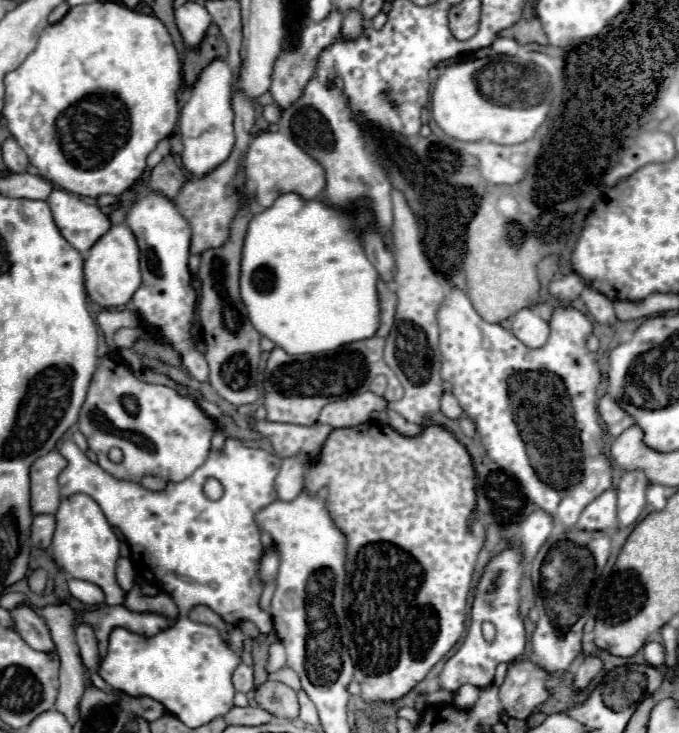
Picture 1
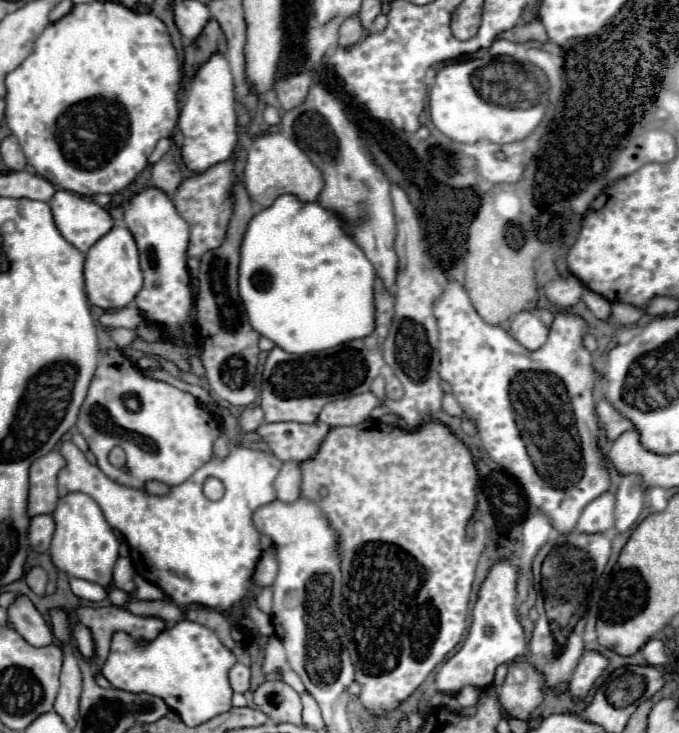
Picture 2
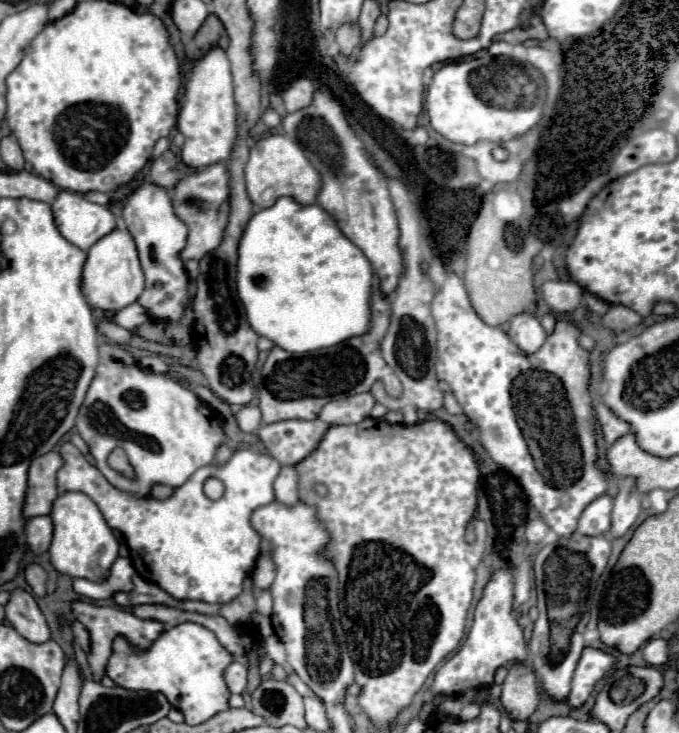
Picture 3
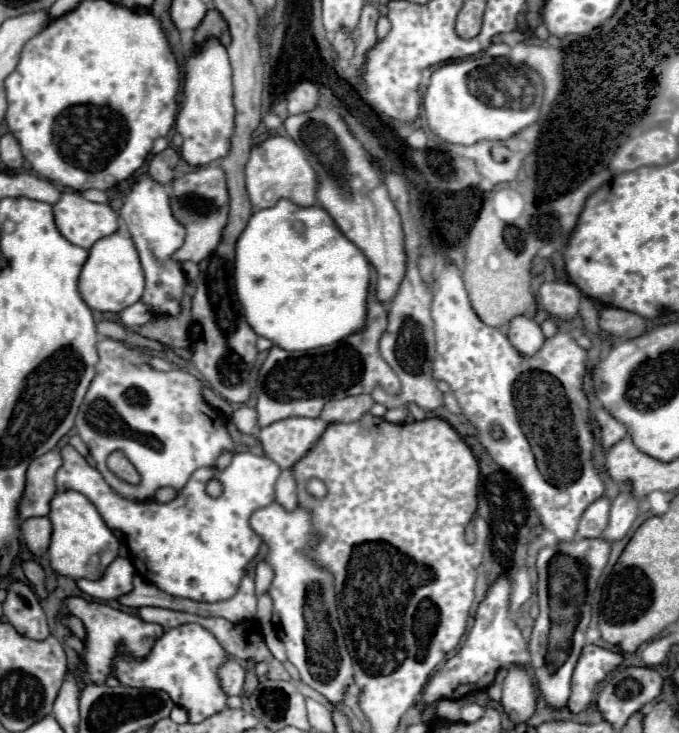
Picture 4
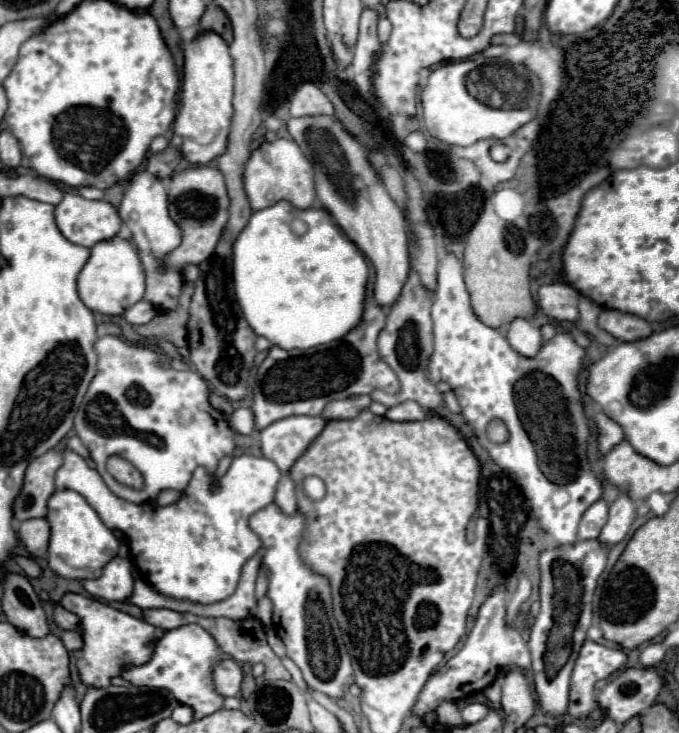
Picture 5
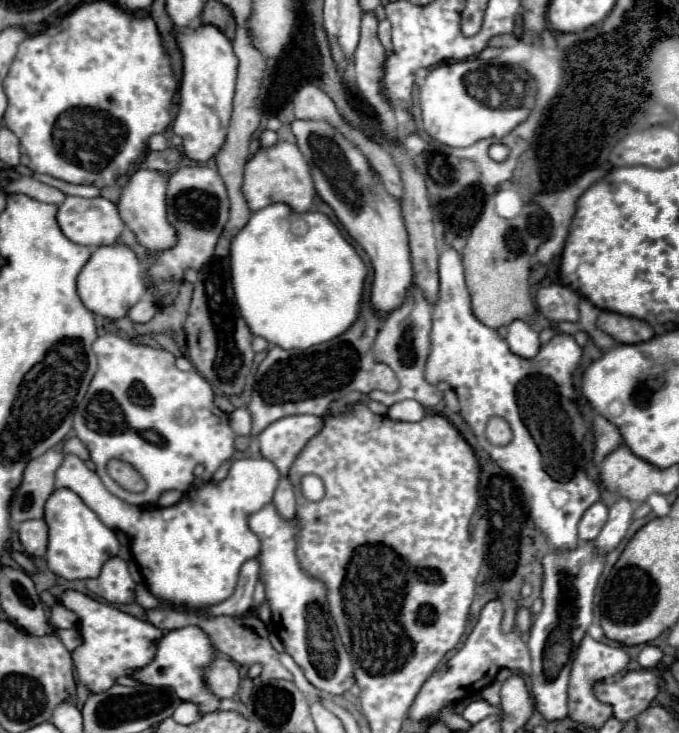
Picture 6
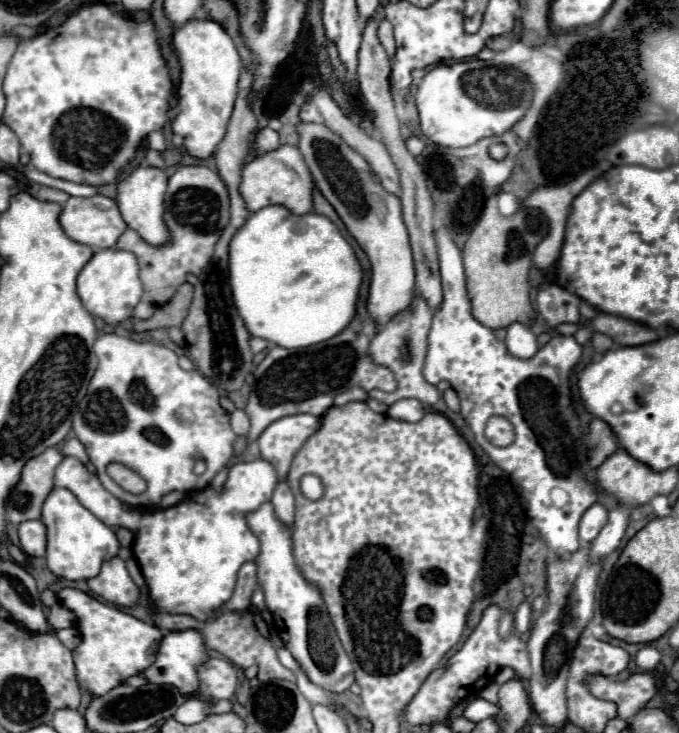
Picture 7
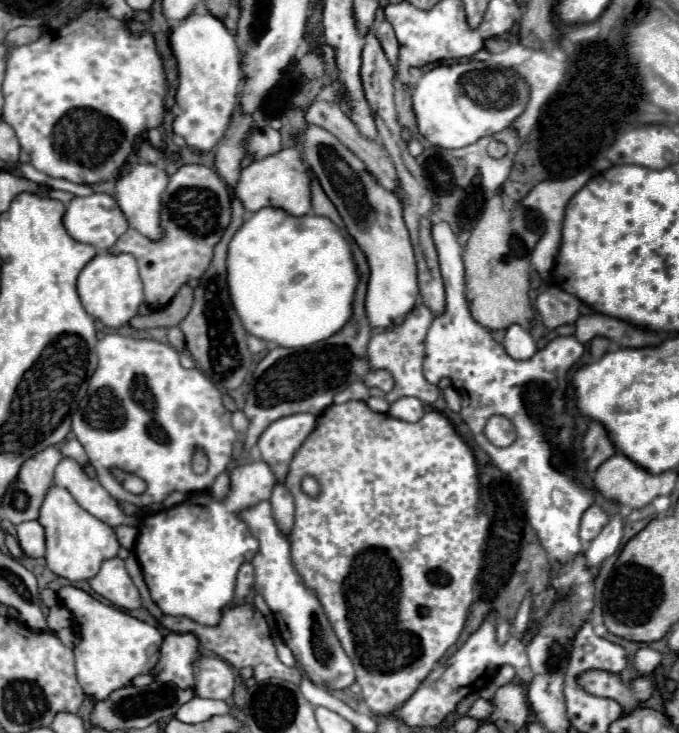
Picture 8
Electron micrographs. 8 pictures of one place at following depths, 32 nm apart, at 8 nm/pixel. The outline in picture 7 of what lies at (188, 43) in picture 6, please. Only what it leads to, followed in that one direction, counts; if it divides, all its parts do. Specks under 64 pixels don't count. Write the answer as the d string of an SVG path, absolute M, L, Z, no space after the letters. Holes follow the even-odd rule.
M208 16L192 18L188 24L182 24L180 28L174 28L172 44L180 60L180 86L178 86L178 116L172 122L174 134L184 138L186 150L196 158L208 158L220 140L226 134L228 120L234 108L236 100L236 80L240 78L240 54L236 52L234 40L216 24L216 20L208 20Z

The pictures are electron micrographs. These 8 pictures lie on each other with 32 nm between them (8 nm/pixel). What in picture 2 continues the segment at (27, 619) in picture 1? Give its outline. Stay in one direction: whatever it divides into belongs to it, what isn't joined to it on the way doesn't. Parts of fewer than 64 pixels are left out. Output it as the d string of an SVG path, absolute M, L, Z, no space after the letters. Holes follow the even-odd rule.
M18 596L8 606L8 622L32 646L52 644L52 632L48 624L28 596Z

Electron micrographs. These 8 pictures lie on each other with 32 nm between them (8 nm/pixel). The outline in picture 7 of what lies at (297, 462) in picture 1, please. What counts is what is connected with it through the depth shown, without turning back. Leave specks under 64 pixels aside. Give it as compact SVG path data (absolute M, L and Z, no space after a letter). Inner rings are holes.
M278 482L270 502L274 506L274 512L276 512L278 520L282 524L288 524L288 528L290 528L294 524L294 496L292 496L286 482Z

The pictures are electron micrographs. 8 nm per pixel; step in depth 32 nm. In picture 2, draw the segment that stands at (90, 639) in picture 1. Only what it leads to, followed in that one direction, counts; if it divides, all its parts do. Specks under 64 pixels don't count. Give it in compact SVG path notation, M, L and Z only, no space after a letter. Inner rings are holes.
M77 623L76 626L73 627L72 632L74 632L74 642L76 642L78 650L90 660L90 658L94 656L94 642L92 642L90 630L88 630L86 626ZM76 628L78 628L78 630L76 630Z

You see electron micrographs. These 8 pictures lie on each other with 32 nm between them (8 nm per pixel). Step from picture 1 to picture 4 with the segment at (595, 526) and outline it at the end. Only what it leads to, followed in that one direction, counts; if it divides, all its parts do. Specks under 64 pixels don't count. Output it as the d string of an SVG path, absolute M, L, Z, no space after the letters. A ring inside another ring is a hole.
M602 496L600 500L592 502L580 518L578 536L580 538L598 538L598 536L602 536L602 530L608 526L608 512L610 512L610 500L608 498Z

